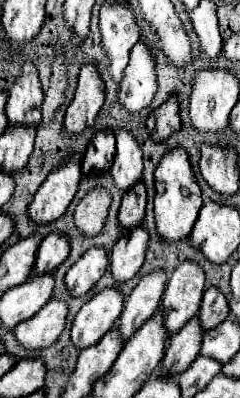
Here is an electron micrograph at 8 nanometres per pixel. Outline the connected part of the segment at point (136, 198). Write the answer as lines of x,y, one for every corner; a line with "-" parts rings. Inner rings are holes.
139,180
133,188
129,188
123,194
123,202
119,208
119,222
123,230
129,230
129,226
141,224
145,216
145,204
147,204
147,192
143,180

